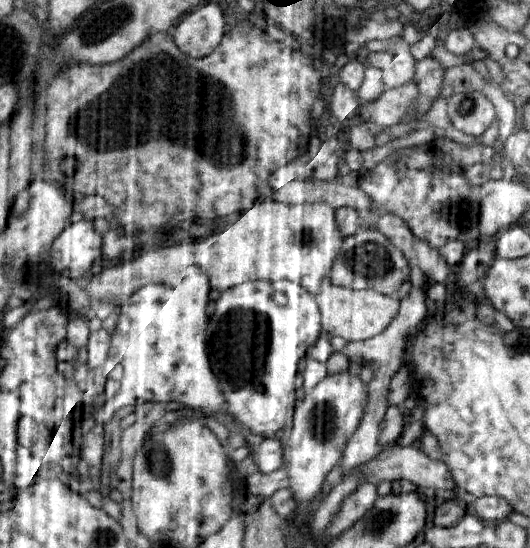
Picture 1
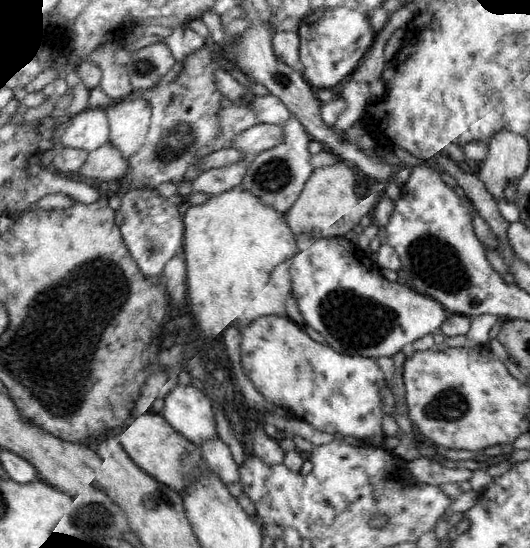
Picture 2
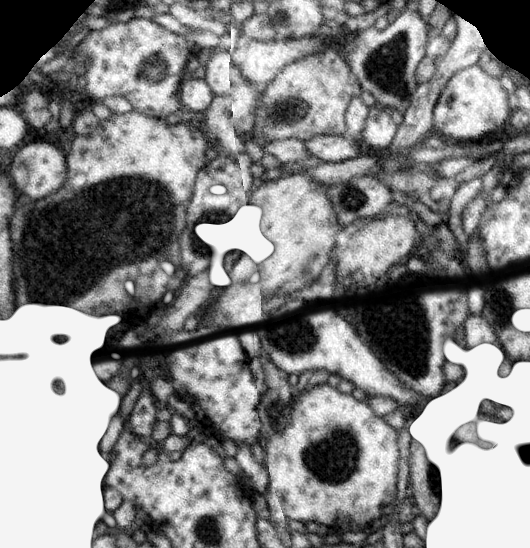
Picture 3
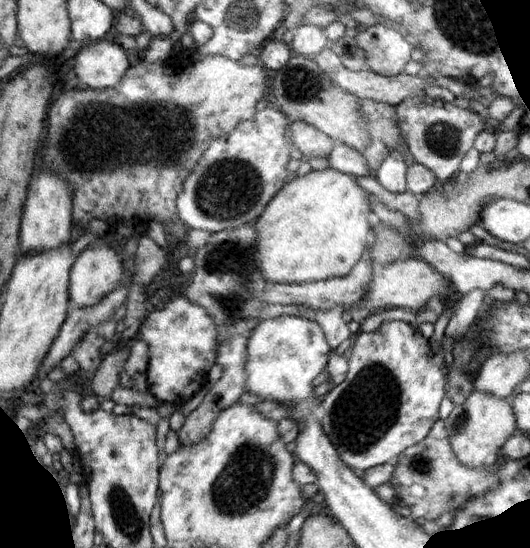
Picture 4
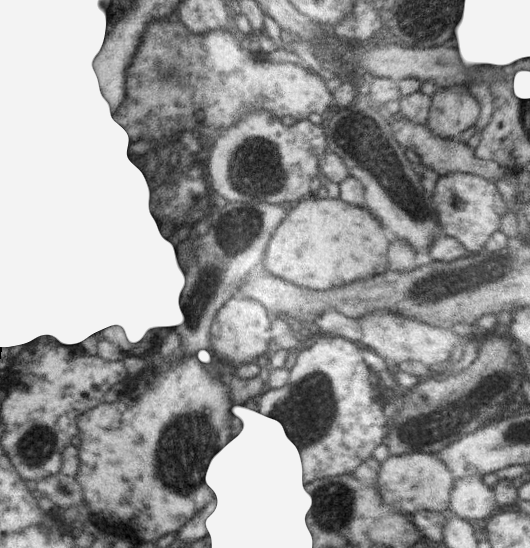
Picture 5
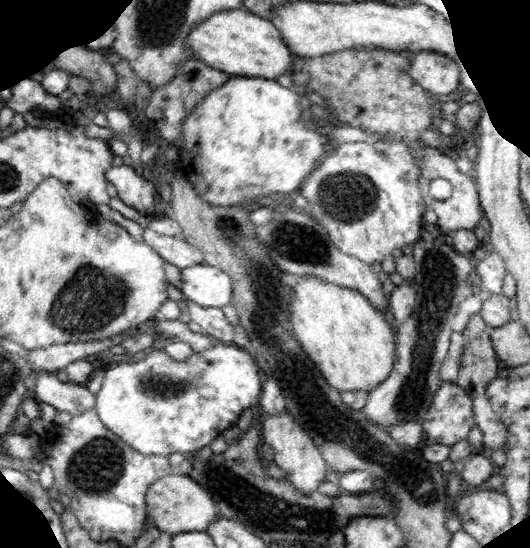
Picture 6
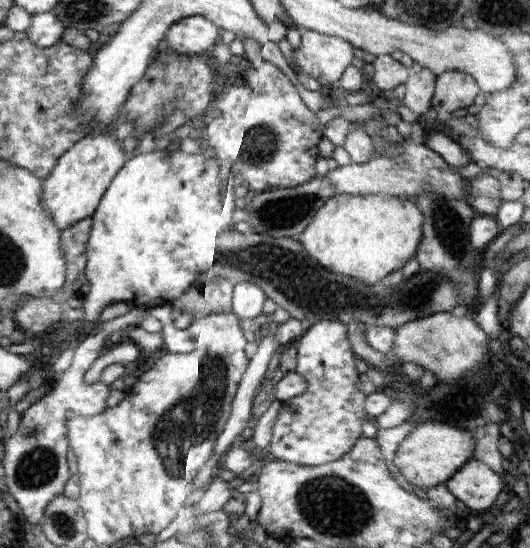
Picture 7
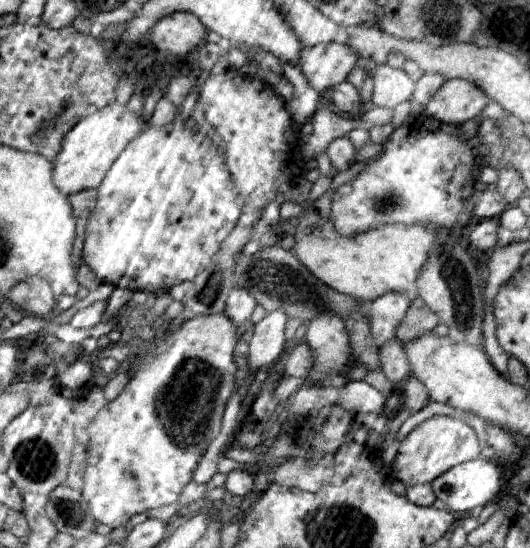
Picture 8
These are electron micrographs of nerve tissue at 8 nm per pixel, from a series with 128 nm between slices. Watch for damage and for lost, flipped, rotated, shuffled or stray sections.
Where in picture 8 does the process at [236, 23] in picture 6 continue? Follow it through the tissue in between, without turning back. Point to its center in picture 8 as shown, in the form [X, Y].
[86, 156]

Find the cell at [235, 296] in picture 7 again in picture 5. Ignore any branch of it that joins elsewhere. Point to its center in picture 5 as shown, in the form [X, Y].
[242, 330]

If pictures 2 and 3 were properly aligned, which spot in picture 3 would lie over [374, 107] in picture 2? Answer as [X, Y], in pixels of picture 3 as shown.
[466, 192]

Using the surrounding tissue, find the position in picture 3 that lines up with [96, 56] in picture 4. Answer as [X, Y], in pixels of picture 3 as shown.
[31, 166]

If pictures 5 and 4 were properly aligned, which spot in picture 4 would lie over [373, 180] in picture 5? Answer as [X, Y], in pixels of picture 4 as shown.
[343, 129]

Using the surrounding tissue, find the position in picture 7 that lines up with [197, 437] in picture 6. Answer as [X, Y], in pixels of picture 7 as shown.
[368, 414]

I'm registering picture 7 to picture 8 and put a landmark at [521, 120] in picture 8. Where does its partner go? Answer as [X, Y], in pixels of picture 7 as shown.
[518, 106]

